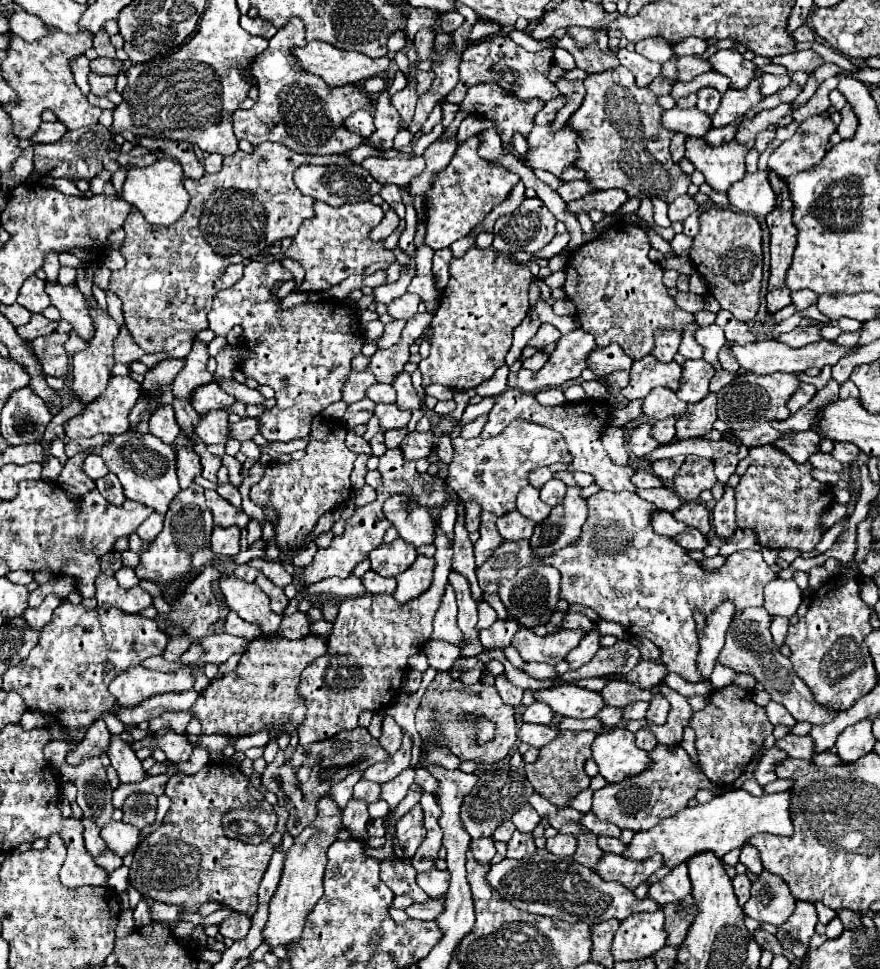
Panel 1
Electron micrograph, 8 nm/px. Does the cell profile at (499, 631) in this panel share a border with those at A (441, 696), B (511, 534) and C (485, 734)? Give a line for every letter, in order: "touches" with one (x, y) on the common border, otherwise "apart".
A: apart
B: apart
C: apart

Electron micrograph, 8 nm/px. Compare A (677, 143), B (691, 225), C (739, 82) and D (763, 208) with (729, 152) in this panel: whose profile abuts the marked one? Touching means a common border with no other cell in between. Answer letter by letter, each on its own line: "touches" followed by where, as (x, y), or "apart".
A: touches (684, 146)
B: apart
C: apart
D: touches (735, 181)

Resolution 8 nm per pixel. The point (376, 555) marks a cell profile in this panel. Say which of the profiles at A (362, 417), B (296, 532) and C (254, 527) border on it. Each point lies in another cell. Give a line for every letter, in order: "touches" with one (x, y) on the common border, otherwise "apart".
A: apart
B: apart
C: apart

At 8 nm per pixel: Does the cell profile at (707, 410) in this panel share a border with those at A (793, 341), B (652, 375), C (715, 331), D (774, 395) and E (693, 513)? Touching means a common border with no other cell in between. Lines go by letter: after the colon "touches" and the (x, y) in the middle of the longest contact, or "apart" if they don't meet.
A: apart
B: apart
C: apart
D: touches (716, 405)
E: apart

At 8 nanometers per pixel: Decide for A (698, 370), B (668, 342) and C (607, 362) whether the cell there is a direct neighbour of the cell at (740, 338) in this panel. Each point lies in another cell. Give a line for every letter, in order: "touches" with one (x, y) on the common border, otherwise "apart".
A: apart
B: apart
C: apart

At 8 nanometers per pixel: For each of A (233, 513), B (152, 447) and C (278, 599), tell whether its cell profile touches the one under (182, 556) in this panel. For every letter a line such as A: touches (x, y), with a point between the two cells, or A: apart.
A: touches (209, 508)
B: touches (170, 503)
C: apart

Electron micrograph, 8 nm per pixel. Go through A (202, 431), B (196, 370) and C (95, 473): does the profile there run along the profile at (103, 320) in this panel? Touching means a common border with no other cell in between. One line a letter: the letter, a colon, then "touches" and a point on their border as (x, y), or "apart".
A: apart
B: apart
C: apart

